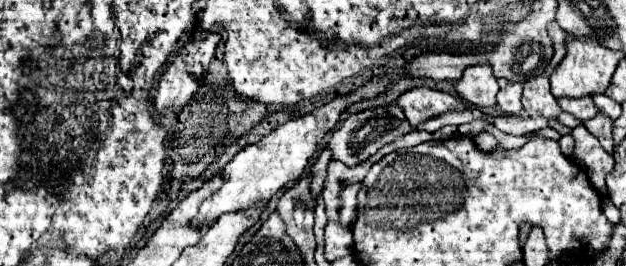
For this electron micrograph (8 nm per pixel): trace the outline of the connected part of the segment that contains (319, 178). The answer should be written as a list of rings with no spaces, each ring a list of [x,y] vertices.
[[[323,149],[321,155],[315,159],[313,167],[311,167],[311,193],[313,193],[313,199],[315,199],[315,205],[317,205],[317,199],[321,195],[321,187],[323,187],[323,181],[325,181],[325,173],[327,173],[327,165],[331,161],[331,155],[329,155],[329,149]]]

